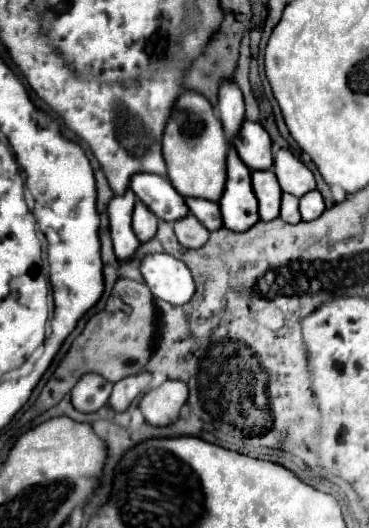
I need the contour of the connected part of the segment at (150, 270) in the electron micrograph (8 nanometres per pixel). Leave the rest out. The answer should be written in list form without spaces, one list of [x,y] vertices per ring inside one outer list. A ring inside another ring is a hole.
[[[166,252],[146,254],[140,260],[140,274],[154,298],[174,306],[186,304],[196,290],[188,266]]]

